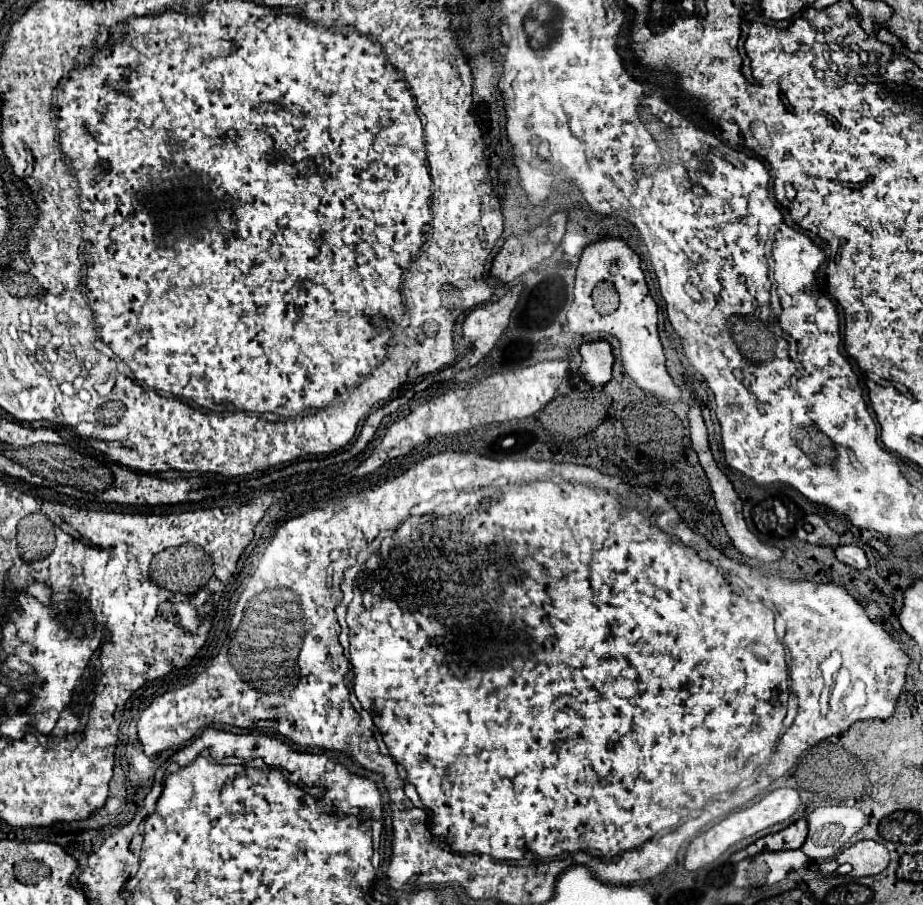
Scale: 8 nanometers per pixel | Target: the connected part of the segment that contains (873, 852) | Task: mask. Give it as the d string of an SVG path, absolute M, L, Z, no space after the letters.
M862 840L838 854L834 860L820 866L820 872L826 876L834 876L836 868L842 864L850 864L854 876L872 876L880 874L888 866L888 850L872 840Z

